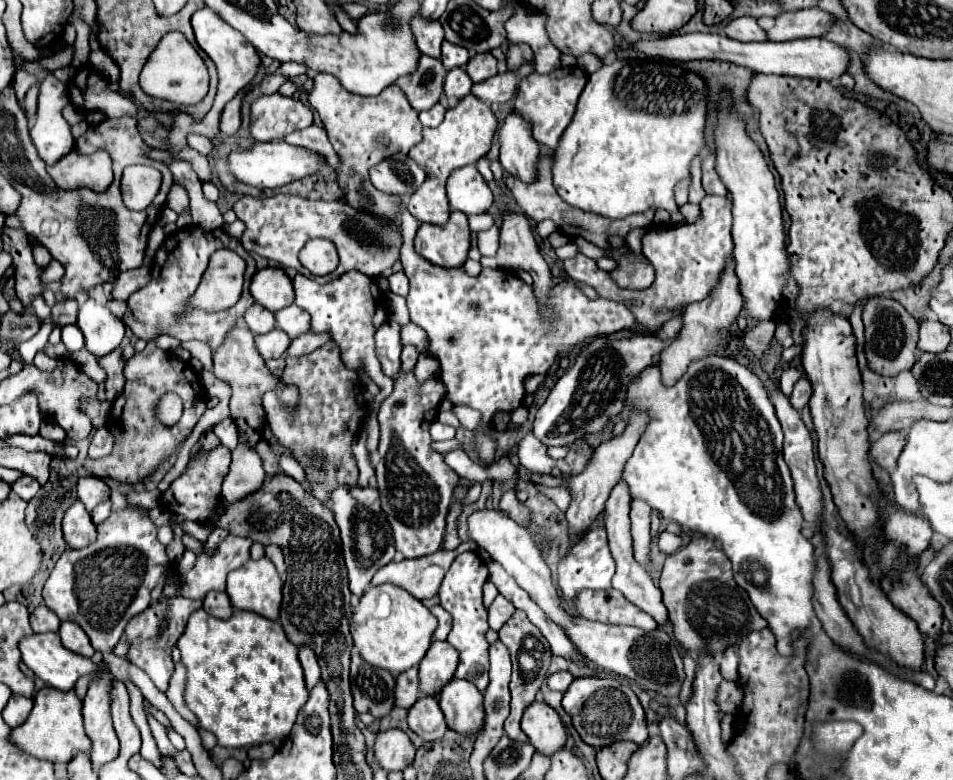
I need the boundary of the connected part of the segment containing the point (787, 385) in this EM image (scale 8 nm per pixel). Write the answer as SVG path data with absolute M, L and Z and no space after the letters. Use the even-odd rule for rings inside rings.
M786 368L784 372L782 372L782 376L780 376L780 390L786 394L786 396L790 396L792 394L792 388L794 388L794 384L798 382L798 378L800 378L802 374L800 374L800 370L796 370L796 368Z

